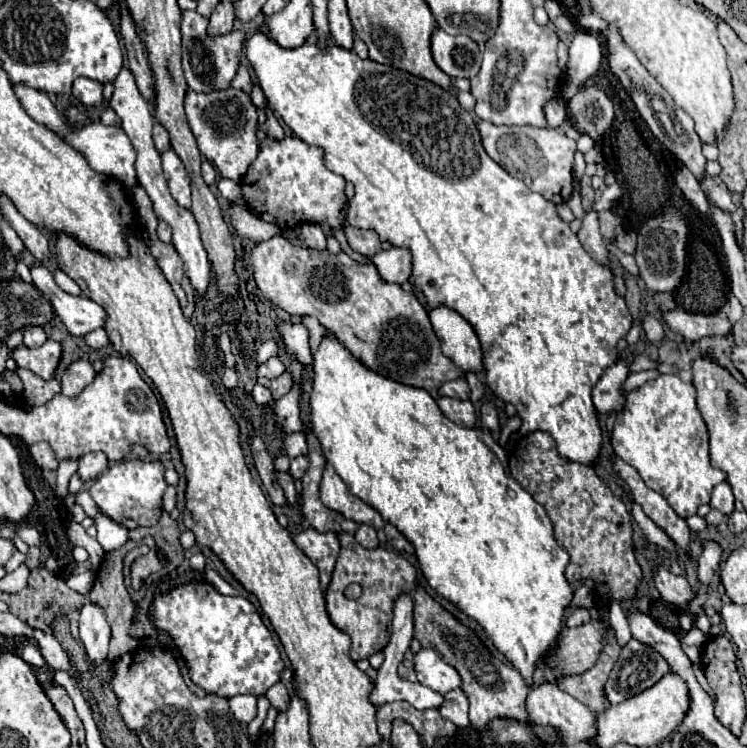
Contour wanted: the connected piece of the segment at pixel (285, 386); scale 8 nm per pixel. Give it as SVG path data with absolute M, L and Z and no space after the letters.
M284 371L280 377L270 381L270 391L274 395L274 401L278 401L282 395L286 395L292 387L294 387L294 379L292 379L290 371Z

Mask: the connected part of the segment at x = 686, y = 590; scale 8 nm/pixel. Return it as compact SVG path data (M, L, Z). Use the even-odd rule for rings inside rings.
M656 567L654 569L654 583L656 589L660 591L662 599L666 603L684 607L690 599L692 599L692 587L688 587L686 577L678 577L672 571L668 571L666 567Z

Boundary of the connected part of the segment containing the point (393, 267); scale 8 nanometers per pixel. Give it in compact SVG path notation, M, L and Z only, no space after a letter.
M392 247L388 251L380 251L370 261L376 265L382 281L390 281L396 285L404 285L410 279L412 271L412 255L408 249Z

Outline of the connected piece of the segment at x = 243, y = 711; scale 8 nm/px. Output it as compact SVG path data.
M254 695L230 697L230 709L240 723L250 723L256 717L256 697Z

